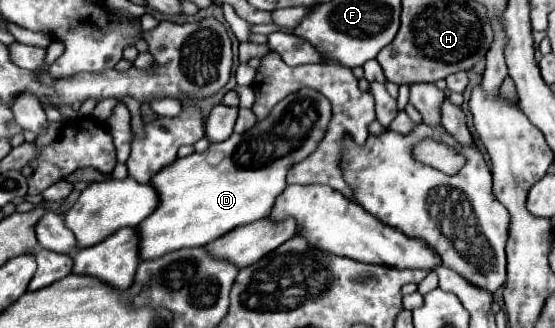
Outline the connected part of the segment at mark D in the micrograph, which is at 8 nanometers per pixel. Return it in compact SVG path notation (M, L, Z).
M303 88L295 94L289 94L283 98L265 120L259 120L251 130L237 134L233 132L225 142L209 144L205 152L193 152L191 156L177 158L173 164L165 166L161 172L157 172L151 180L155 190L159 192L159 210L151 214L151 218L143 220L139 224L139 250L143 260L153 260L159 256L165 256L169 252L175 252L179 248L193 248L193 246L205 246L207 242L213 242L215 238L227 234L229 230L249 224L261 218L267 218L271 214L271 208L277 200L277 196L285 190L287 182L287 170L307 158L317 144L321 142L327 126L331 120L331 104L323 94Z

